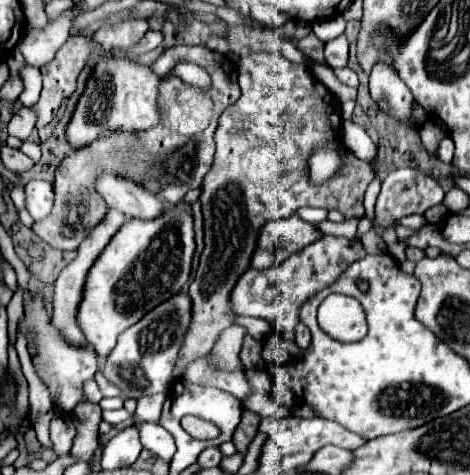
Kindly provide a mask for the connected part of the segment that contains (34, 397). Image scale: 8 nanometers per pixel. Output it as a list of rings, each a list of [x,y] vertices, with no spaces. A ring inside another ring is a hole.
[[[17,334],[17,354],[19,354],[19,360],[21,360],[22,371],[29,382],[29,404],[30,404],[30,421],[37,432],[37,439],[39,442],[53,450],[53,444],[51,444],[49,435],[49,425],[51,421],[51,400],[49,400],[49,392],[47,392],[47,386],[37,378],[35,374],[35,368],[31,364],[31,358],[29,358],[29,352],[27,352],[27,340],[23,334]]]

